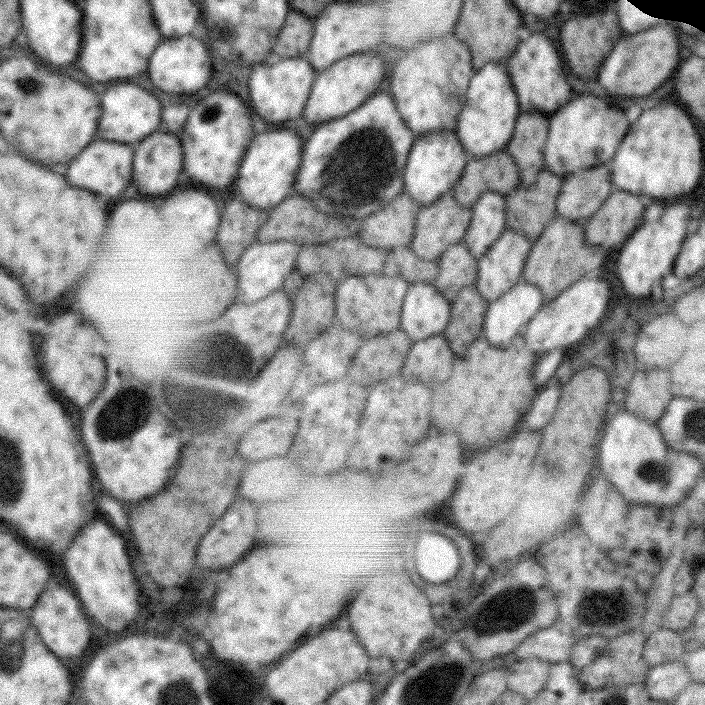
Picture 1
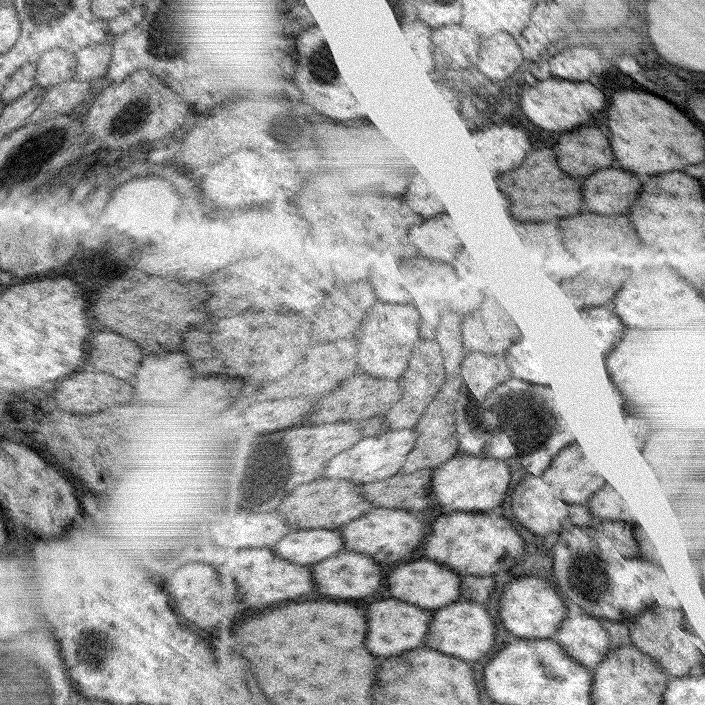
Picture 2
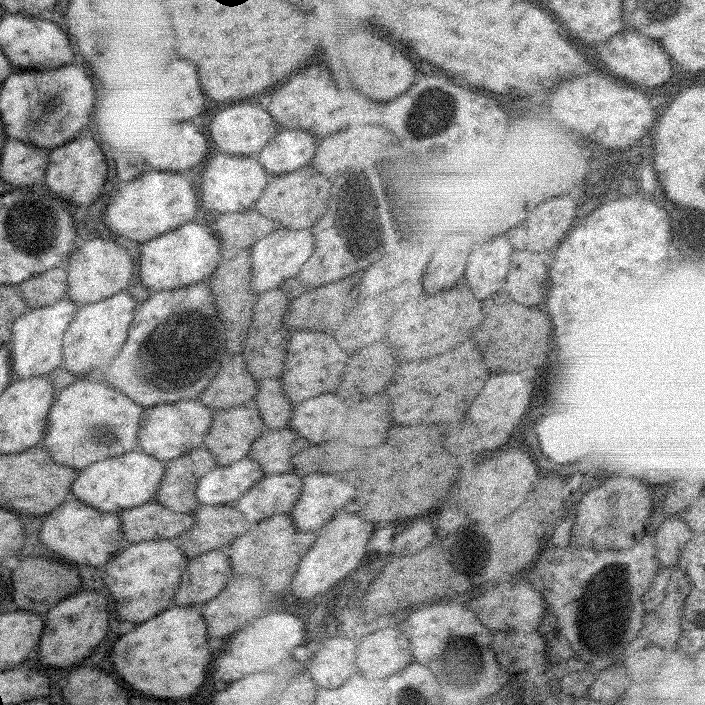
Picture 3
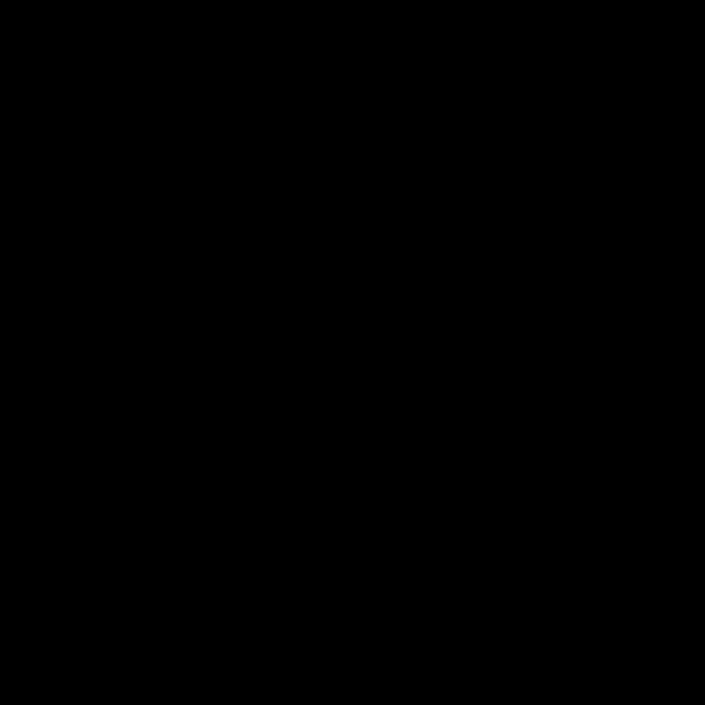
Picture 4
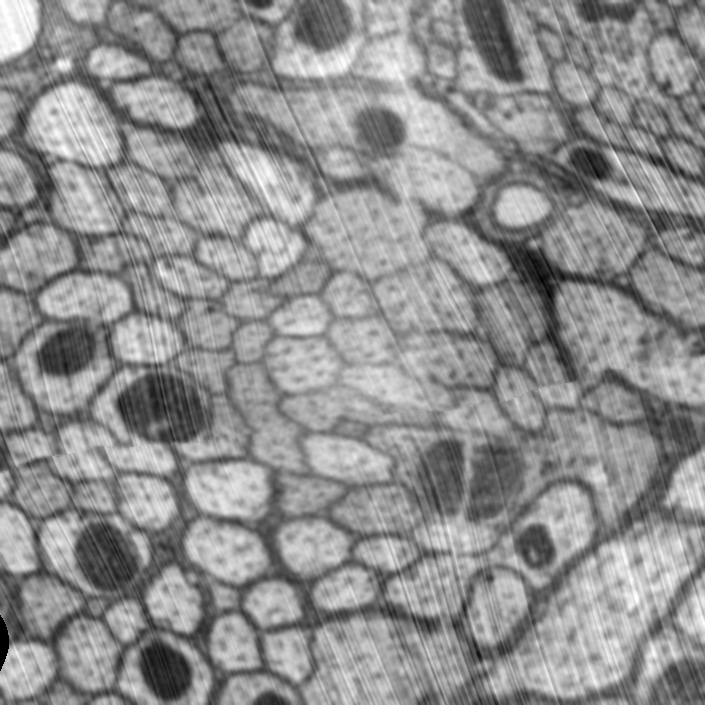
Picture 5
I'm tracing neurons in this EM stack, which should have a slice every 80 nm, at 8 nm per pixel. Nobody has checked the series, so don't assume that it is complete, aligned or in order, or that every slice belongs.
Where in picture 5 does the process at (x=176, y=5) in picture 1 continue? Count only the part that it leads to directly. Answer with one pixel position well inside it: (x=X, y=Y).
(x=125, y=620)

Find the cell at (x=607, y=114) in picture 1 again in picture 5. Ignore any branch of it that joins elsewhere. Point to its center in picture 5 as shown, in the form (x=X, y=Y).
(x=81, y=202)

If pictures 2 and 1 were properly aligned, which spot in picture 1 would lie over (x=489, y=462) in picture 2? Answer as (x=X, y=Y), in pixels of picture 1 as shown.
(x=291, y=164)

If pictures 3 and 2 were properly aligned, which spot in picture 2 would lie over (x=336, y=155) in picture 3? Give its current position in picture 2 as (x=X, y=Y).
(x=257, y=531)

